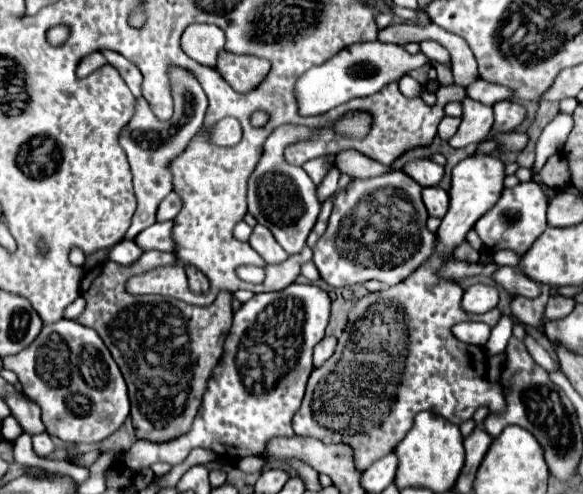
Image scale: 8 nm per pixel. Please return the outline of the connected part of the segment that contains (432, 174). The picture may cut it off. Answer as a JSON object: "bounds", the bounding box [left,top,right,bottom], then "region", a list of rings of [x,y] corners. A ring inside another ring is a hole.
{"bounds":[403,159,443,187],"region":[[[413,159],[413,161],[405,163],[403,171],[409,177],[413,177],[421,187],[433,187],[443,177],[443,167],[433,163],[431,159]]]}

